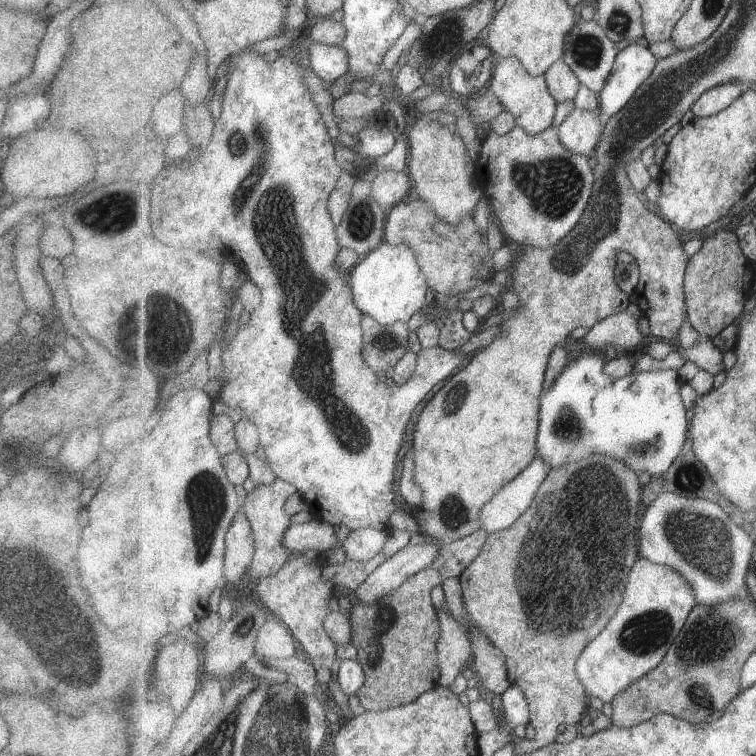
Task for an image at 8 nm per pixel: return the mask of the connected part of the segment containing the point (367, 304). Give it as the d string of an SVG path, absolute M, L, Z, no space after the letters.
M387 242L359 261L349 273L349 283L357 308L385 326L409 322L426 306L427 288L430 288L413 248L407 244L391 245Z

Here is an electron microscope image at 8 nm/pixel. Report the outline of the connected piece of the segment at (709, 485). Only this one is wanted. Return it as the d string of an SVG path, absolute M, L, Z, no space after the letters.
M688 438L685 442L684 449L680 457L673 462L673 465L665 472L663 475L653 475L650 478L649 483L643 492L641 492L641 498L643 498L643 504L645 508L649 507L658 497L659 494L665 492L673 492L674 494L679 494L680 496L690 497L690 498L701 498L713 503L723 504L723 508L727 510L729 506L735 510L733 504L727 504L727 500L720 494L718 487L715 485L713 478L708 474L706 467L695 457L693 454L693 440Z

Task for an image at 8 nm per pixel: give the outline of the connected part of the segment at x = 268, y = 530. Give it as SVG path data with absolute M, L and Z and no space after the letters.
M280 479L269 486L257 486L253 492L246 494L244 509L252 524L251 528L256 538L256 551L253 557L253 568L249 569L245 585L249 581L259 581L265 576L277 574L288 559L296 555L293 550L287 550L287 546L283 544L285 532L292 526L291 518L285 512L285 502L295 492L299 492L296 486L291 486L289 483L285 484L285 481Z

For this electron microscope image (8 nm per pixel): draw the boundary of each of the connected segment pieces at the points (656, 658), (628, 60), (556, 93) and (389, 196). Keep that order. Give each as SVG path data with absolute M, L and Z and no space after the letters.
M637 560L623 592L623 602L617 610L617 614L611 618L609 626L587 646L587 650L577 660L577 676L581 684L585 686L590 697L596 697L603 703L613 703L613 700L622 694L629 686L637 683L651 670L660 666L661 660L665 658L667 650L672 649L675 638L684 629L689 614L696 606L696 599L690 590L689 584L669 566L659 566L649 560Z
M639 44L622 45L613 72L604 89L598 93L600 110L606 118L617 114L629 104L635 92L655 70L657 56L649 47Z
M558 60L544 75L548 79L549 90L558 103L575 100L582 82L567 62Z
M382 171L373 181L373 196L389 211L401 200L405 200L412 186L413 181L408 171Z

